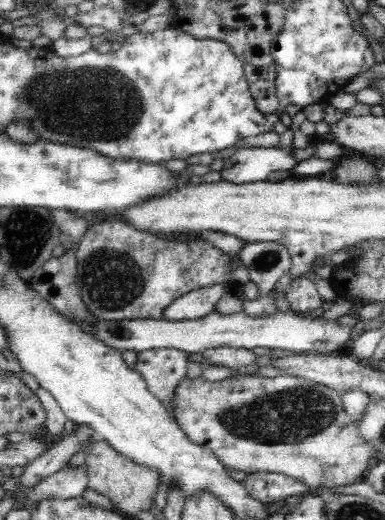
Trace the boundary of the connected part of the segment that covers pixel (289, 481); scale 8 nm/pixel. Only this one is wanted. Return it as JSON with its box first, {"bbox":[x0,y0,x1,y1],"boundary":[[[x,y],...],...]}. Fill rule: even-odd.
{"bbox":[244,473,311,504],"boundary":[[[250,473],[244,480],[249,495],[261,503],[269,504],[287,499],[290,496],[308,492],[311,488],[292,476],[281,473]]]}

